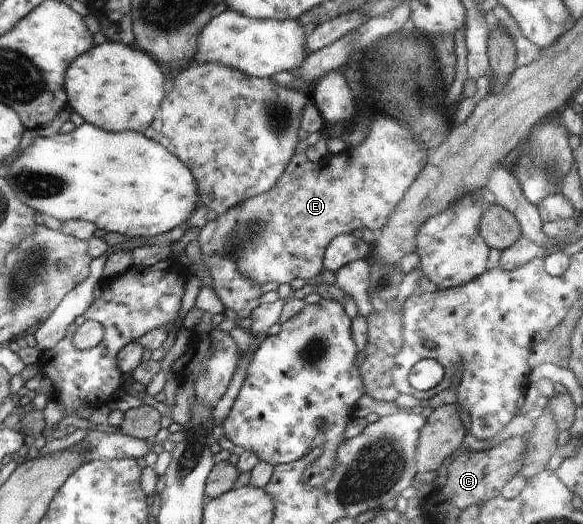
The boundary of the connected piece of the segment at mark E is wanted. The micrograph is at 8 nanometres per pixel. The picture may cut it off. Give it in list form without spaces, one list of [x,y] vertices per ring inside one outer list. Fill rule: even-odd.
[[[310,99],[307,105],[305,105],[305,109],[303,109],[303,115],[301,115],[299,129],[299,141],[301,144],[296,148],[293,157],[291,157],[291,161],[287,164],[285,171],[283,171],[281,177],[277,180],[277,183],[273,185],[270,191],[261,193],[261,195],[255,197],[249,197],[249,199],[227,209],[223,215],[217,215],[216,219],[208,220],[206,225],[202,227],[201,234],[198,236],[199,245],[201,245],[201,253],[204,256],[213,257],[213,255],[217,255],[217,257],[219,257],[219,255],[221,255],[221,257],[223,257],[223,255],[225,255],[225,257],[227,257],[227,255],[229,255],[229,257],[233,257],[233,261],[237,263],[237,269],[239,269],[239,273],[241,273],[243,277],[249,277],[251,281],[257,281],[257,283],[260,284],[268,283],[269,281],[275,282],[278,285],[281,285],[282,283],[290,284],[293,279],[309,279],[312,282],[316,282],[319,280],[321,270],[324,269],[323,256],[325,248],[331,243],[331,240],[334,237],[341,234],[355,233],[356,230],[360,229],[371,229],[371,231],[378,233],[387,225],[391,213],[395,211],[395,207],[397,207],[399,201],[402,200],[407,188],[415,181],[415,178],[421,173],[423,167],[425,167],[428,160],[428,153],[425,153],[423,149],[417,147],[417,143],[415,143],[415,139],[409,135],[409,131],[402,125],[399,125],[397,121],[391,120],[390,117],[389,119],[377,117],[373,120],[373,123],[369,125],[369,131],[359,147],[352,147],[350,149],[345,148],[339,155],[327,154],[319,162],[311,162],[307,159],[305,153],[307,146],[304,144],[304,140],[310,133],[320,130],[323,125],[324,119],[321,117],[321,113],[319,113],[314,102]]]

